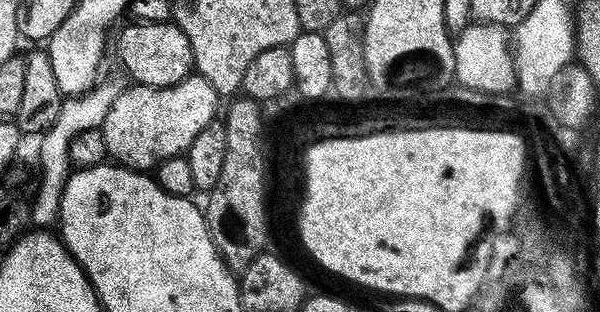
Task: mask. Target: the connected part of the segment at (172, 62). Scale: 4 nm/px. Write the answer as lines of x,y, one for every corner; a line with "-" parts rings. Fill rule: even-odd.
135,21
132,24
123,28
117,39
117,55
136,84
162,89
179,84
192,74
194,53
190,40
179,26
172,21
153,24

